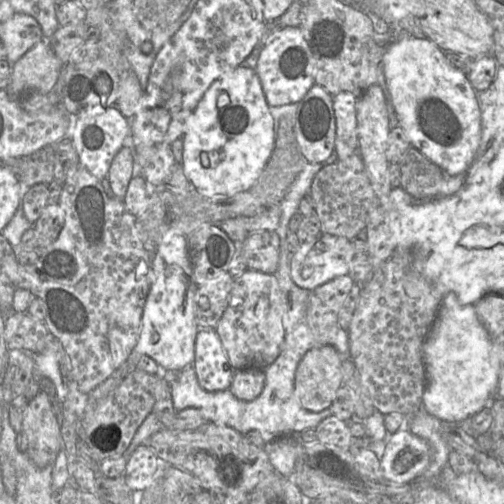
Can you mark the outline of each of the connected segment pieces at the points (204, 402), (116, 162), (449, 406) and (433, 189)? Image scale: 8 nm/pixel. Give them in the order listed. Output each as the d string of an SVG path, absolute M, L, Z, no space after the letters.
M334 153L324 162L307 163L289 187L285 196L279 203L280 221L275 230L280 238L280 259L276 279L283 295L283 326L284 340L276 360L263 369L265 386L261 394L253 401L241 401L229 390L208 392L199 384L195 370L192 366L185 367L178 372L171 381L171 398L175 411L186 408L199 409L208 422L225 425L245 435L251 431L258 431L265 444L283 435L296 435L305 430L315 430L318 424L332 415L331 410L310 412L301 407L295 397L295 375L297 367L304 355L312 348L323 346L320 334L313 331L308 321L307 309L310 291L297 286L290 275L292 255L287 247L288 224L292 215L298 210L300 200L308 193L314 177L325 166L338 160Z
M124 145L113 158L107 174L116 198L123 200L130 180L137 173L133 152L128 145Z
M446 292L437 317L427 335L422 354L426 385L422 407L444 424L460 424L497 397L502 365L487 331L479 320L474 305L463 305L453 292Z
M411 147L400 161L401 188L419 201L443 198L457 193L464 176L450 179L439 166Z

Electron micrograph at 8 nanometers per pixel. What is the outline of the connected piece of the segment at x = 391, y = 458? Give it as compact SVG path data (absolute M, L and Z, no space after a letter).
M407 427L387 437L380 465L388 481L411 484L423 475L429 464L429 446Z

